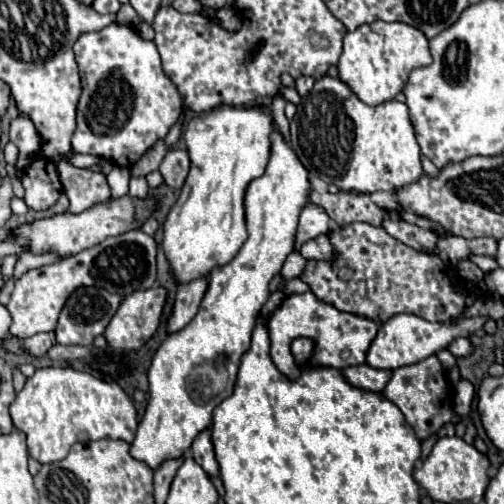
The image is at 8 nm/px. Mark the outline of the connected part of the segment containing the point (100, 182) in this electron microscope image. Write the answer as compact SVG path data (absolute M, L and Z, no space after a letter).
M62 158L56 162L56 170L64 192L70 198L72 214L88 210L90 206L94 206L94 202L104 202L106 198L110 198L110 186L102 172L70 166L68 160Z

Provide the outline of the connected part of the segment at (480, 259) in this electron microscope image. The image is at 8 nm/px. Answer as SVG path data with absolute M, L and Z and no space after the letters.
M470 254L468 256L482 272L490 272L490 270L494 270L494 268L498 268L498 262L494 260L494 258L490 258L490 256L478 256L478 254Z

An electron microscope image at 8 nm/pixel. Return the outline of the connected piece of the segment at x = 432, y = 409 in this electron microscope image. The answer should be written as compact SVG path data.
M428 356L428 358L424 358L424 360L416 362L416 364L396 368L392 372L390 382L382 390L382 394L402 410L406 422L410 426L414 426L418 438L424 440L430 434L436 434L446 422L456 424L460 420L460 416L456 416L452 412L452 404L450 404L452 390L450 390L450 394L448 394L448 390L450 390L450 384L448 384L446 370L442 368L442 364L438 362L436 356Z

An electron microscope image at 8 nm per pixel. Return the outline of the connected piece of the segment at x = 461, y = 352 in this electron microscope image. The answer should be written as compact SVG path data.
M458 338L458 340L454 340L454 342L448 346L448 350L450 350L456 358L466 358L466 356L470 356L470 354L474 352L472 342L470 342L468 338Z

